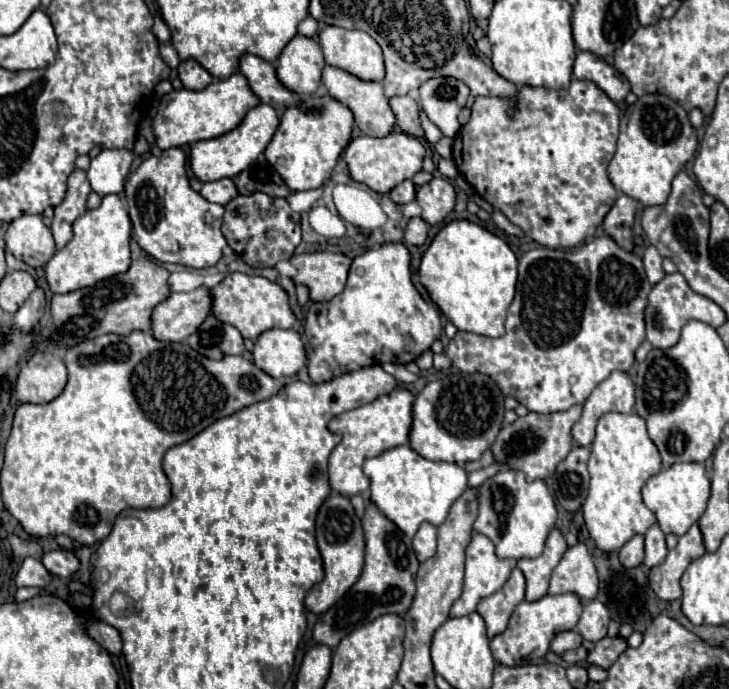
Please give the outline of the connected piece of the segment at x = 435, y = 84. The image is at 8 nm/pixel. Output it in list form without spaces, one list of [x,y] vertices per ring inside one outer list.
[[[433,77],[419,89],[419,101],[427,117],[443,131],[453,137],[459,131],[459,113],[469,97],[469,87],[455,77]]]

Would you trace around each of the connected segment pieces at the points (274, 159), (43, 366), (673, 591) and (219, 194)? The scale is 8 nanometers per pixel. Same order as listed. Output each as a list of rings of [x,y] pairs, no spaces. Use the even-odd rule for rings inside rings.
[[[313,95],[283,113],[279,127],[265,149],[265,157],[273,163],[291,191],[317,189],[331,177],[341,151],[351,141],[351,131],[353,113],[349,107],[329,95]]]
[[[37,351],[19,371],[15,397],[19,403],[49,403],[67,383],[67,369],[59,355]]]
[[[691,525],[691,529],[679,537],[679,543],[675,549],[669,551],[663,565],[657,565],[649,573],[649,585],[655,591],[655,595],[663,601],[673,601],[681,597],[681,575],[685,573],[687,565],[705,553],[703,535],[699,525]]]
[[[217,179],[217,181],[203,183],[201,195],[211,203],[227,205],[233,197],[237,197],[237,187],[235,187],[233,179]]]

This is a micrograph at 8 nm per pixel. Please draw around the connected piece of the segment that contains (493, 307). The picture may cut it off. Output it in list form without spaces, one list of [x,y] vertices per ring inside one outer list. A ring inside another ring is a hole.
[[[467,219],[447,223],[431,241],[421,257],[419,281],[429,291],[433,303],[439,305],[443,315],[459,329],[485,337],[501,337],[507,309],[515,297],[517,283],[517,257],[511,247]]]

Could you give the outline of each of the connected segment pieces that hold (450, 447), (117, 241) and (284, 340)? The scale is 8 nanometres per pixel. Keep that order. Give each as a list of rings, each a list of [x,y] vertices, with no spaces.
[[[451,367],[441,379],[427,383],[417,395],[409,443],[425,459],[465,465],[481,459],[481,455],[495,443],[505,423],[503,413],[505,395],[489,375],[463,373]]]
[[[105,195],[97,209],[85,211],[73,223],[73,239],[57,251],[45,265],[45,277],[53,293],[69,293],[81,287],[89,287],[101,279],[125,273],[131,265],[131,233],[133,223],[119,195]]]
[[[267,329],[253,349],[253,363],[271,377],[293,377],[305,365],[305,349],[295,329]]]

